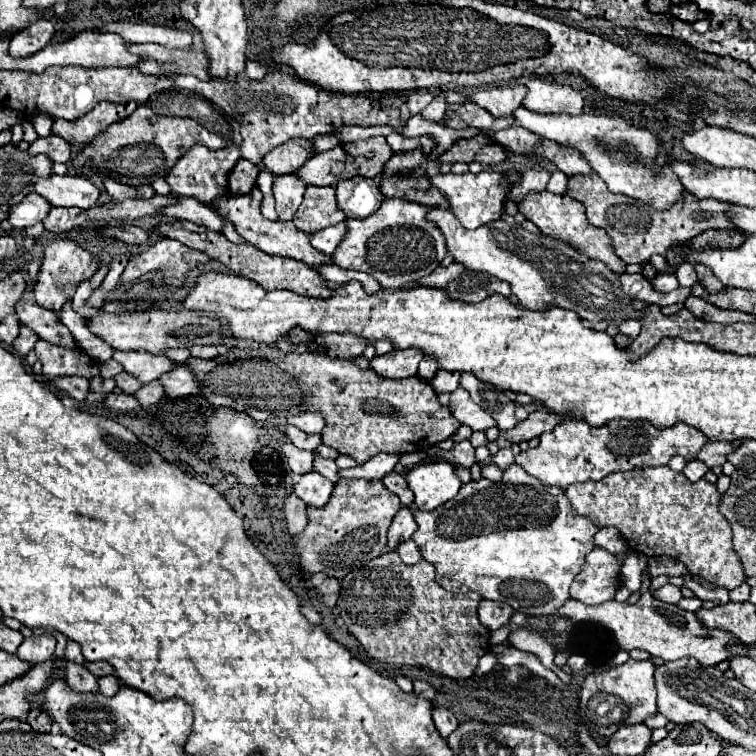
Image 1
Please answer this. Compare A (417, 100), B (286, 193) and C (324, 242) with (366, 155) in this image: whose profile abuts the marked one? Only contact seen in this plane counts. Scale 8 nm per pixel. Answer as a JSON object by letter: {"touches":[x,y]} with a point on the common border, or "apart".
{"A":"apart","B":{"touches":[302,178]},"C":"apart"}

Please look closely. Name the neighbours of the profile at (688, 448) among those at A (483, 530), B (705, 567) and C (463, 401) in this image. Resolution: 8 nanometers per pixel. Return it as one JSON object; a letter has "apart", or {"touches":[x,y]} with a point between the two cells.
{"A":{"touches":[537,477]},"B":{"touches":[616,472]},"C":"apart"}

